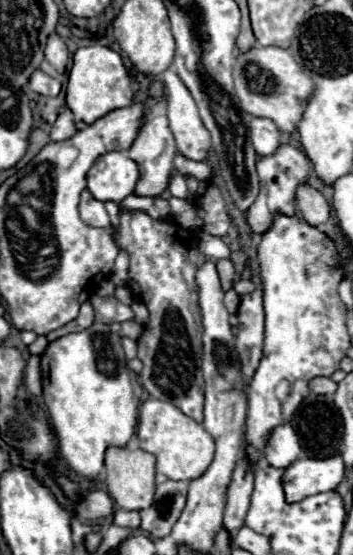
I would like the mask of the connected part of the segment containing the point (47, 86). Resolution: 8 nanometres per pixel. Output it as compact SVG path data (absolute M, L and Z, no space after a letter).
M37 69L35 75L31 75L29 87L39 95L51 95L51 97L55 97L61 91L61 83L57 79L49 77L47 73L43 73L41 69Z

